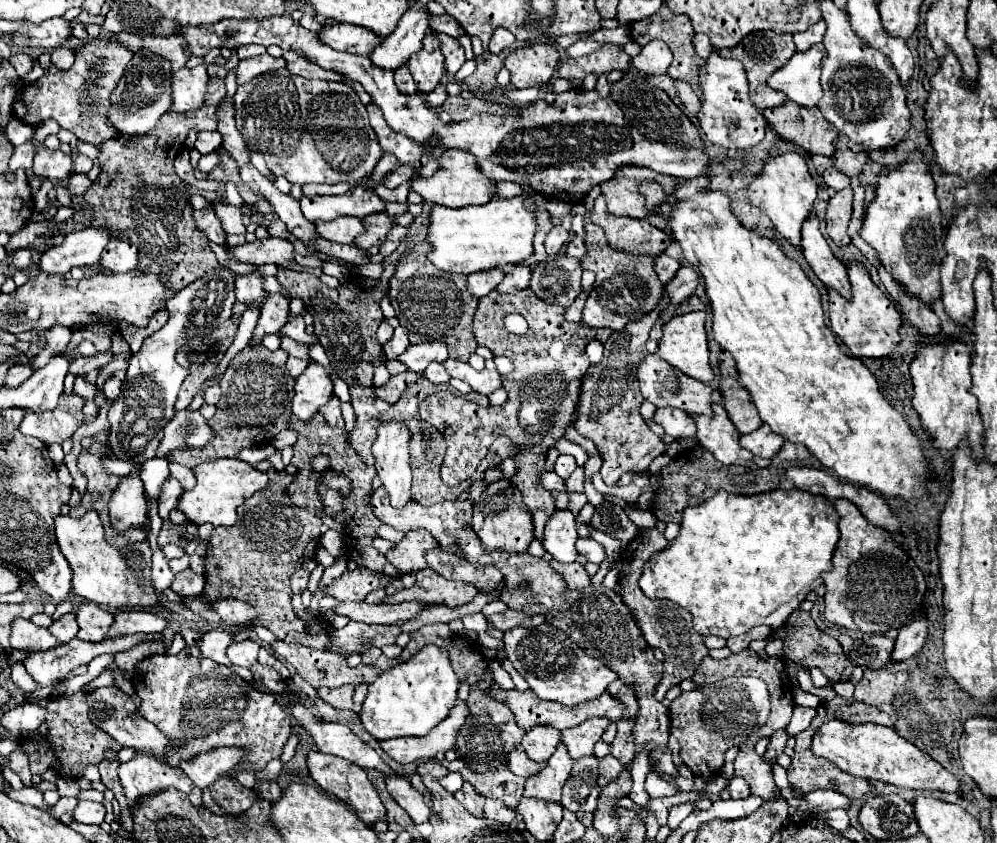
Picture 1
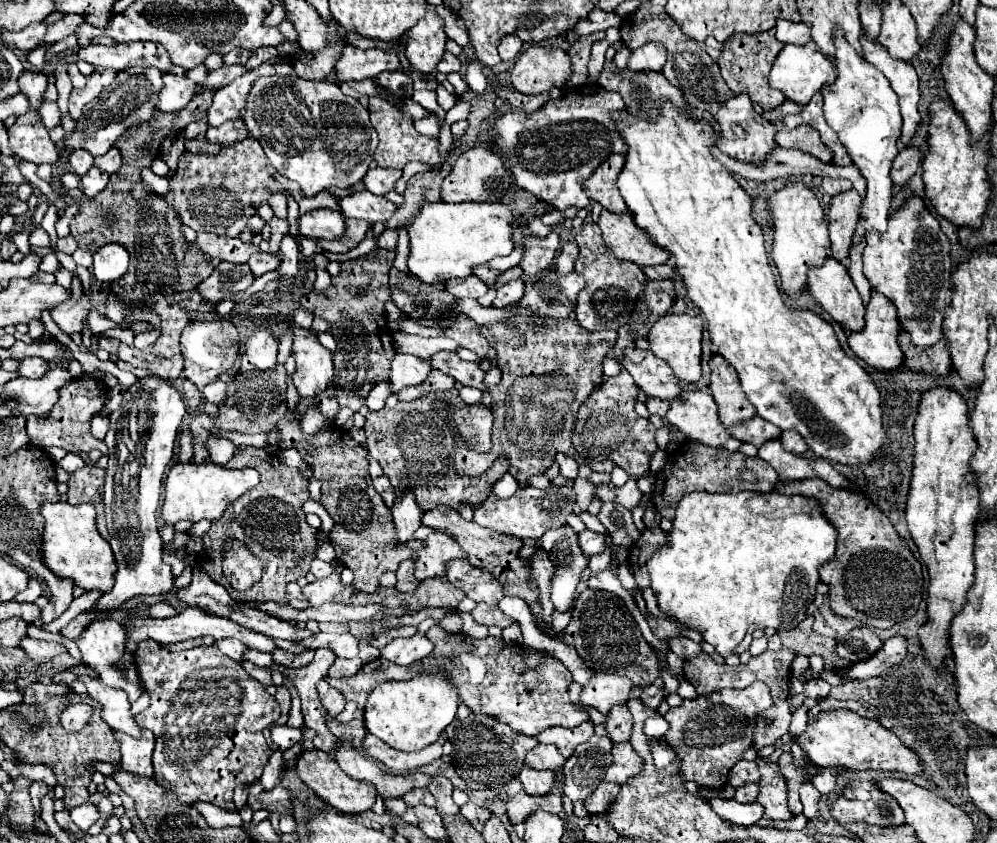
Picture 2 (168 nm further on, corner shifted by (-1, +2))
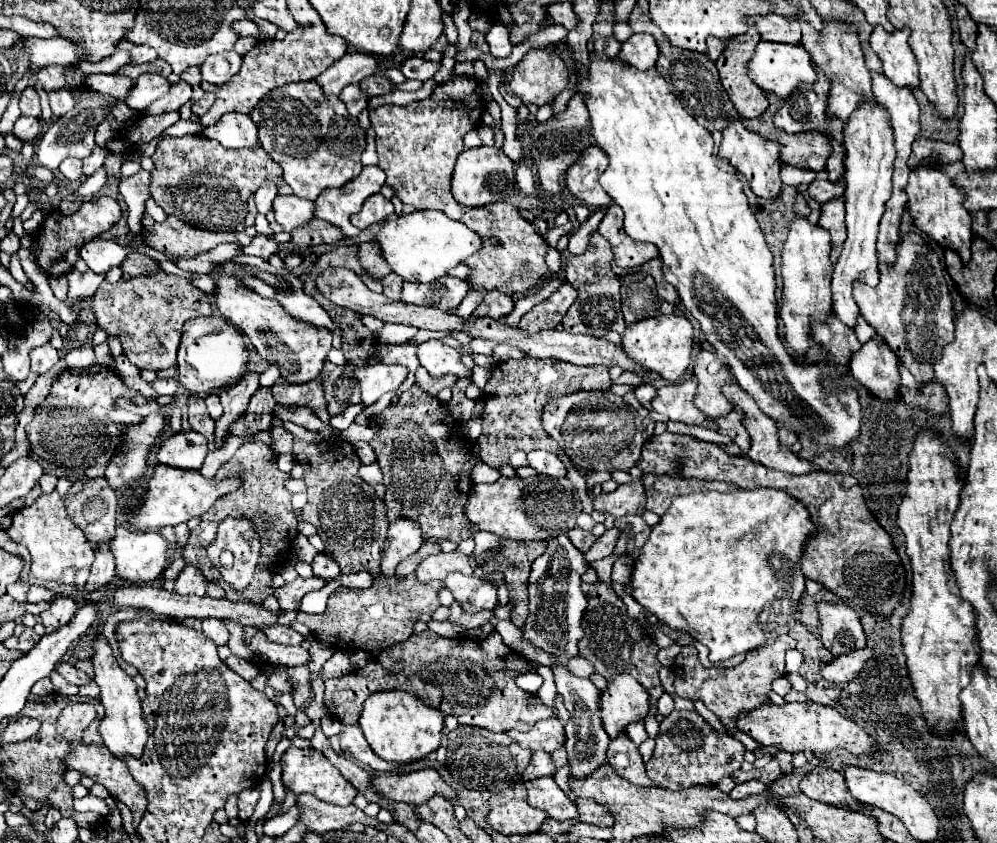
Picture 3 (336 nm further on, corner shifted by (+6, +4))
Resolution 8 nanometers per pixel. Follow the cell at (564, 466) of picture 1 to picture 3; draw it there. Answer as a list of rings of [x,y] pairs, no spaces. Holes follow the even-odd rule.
[[[531,451],[527,455],[527,459],[529,459],[529,465],[537,473],[543,473],[543,475],[549,475],[549,477],[555,477],[555,479],[561,479],[561,477],[567,475],[565,463],[555,453],[549,453],[549,451]]]

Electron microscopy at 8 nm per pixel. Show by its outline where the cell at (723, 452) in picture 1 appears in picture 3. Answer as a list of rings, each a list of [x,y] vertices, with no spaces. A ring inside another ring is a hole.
[[[697,379],[681,381],[681,383],[669,383],[657,391],[657,397],[653,399],[653,409],[666,415],[670,420],[687,423],[687,425],[705,425],[706,428],[718,431],[717,425],[711,419],[699,418],[699,412],[695,410],[694,397],[697,391]]]

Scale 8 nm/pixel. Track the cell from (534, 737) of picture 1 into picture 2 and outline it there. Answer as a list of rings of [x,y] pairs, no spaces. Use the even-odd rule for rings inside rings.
[[[538,743],[530,755],[526,755],[526,765],[532,767],[532,769],[550,769],[550,771],[558,771],[562,769],[566,763],[566,759],[558,753],[556,747],[550,747],[550,745],[542,745]]]

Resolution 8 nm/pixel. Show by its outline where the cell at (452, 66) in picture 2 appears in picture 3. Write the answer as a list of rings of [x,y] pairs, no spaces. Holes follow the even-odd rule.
[[[409,57],[401,71],[407,79],[419,79],[419,81],[427,81],[431,79],[437,71],[439,71],[441,63],[433,63],[433,61],[427,61],[427,59],[421,59],[421,57]]]

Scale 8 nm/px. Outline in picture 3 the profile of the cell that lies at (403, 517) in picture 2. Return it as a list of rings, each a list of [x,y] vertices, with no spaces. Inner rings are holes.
[[[407,517],[391,521],[385,539],[385,557],[381,563],[381,573],[385,576],[395,575],[397,563],[413,555],[421,545],[423,537],[417,521]]]

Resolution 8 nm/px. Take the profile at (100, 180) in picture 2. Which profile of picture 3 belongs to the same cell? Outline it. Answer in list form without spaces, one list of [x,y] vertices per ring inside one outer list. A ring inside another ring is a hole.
[[[95,147],[95,149],[93,149],[93,153],[91,153],[87,159],[83,159],[83,175],[91,177],[97,169],[101,169],[101,167],[103,167],[105,157],[107,157],[107,151],[105,151],[105,149]]]

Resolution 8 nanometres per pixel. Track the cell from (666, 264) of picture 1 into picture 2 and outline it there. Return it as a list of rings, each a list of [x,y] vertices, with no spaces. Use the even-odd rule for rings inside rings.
[[[654,265],[654,267],[644,267],[642,269],[646,279],[674,279],[676,271],[670,265]]]

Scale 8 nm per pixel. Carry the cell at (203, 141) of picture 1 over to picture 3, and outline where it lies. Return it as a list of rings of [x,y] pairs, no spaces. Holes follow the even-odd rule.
[[[227,113],[219,123],[205,127],[203,135],[207,139],[219,141],[223,147],[253,147],[257,145],[257,127],[249,115]]]

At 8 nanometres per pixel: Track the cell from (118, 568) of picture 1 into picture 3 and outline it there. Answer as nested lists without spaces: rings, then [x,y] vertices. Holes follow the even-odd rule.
[[[57,491],[49,495],[41,495],[35,499],[33,505],[23,507],[21,511],[13,513],[13,525],[9,527],[7,535],[29,549],[31,555],[31,573],[35,579],[41,581],[59,581],[63,571],[73,567],[73,569],[83,569],[91,567],[95,561],[95,549],[99,545],[91,545],[83,537],[83,531],[71,521],[63,499],[57,495]]]

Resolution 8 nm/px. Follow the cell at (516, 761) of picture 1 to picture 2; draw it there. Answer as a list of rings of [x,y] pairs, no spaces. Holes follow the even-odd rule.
[[[522,767],[520,781],[522,781],[524,791],[528,795],[542,797],[542,795],[548,795],[552,791],[552,787],[554,787],[554,773],[552,771],[536,771],[536,769]]]

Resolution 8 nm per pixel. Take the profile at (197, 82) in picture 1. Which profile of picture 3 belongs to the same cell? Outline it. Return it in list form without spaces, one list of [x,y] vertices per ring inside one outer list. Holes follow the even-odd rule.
[[[143,73],[135,81],[135,89],[131,91],[131,95],[127,97],[125,103],[135,111],[145,111],[155,99],[163,97],[169,89],[171,89],[169,79],[155,75],[155,73]]]

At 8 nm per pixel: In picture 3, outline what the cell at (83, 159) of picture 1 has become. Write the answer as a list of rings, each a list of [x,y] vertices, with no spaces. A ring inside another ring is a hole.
[[[65,159],[61,165],[59,165],[59,171],[63,173],[63,177],[67,177],[69,181],[77,181],[81,179],[81,161],[79,159]]]

